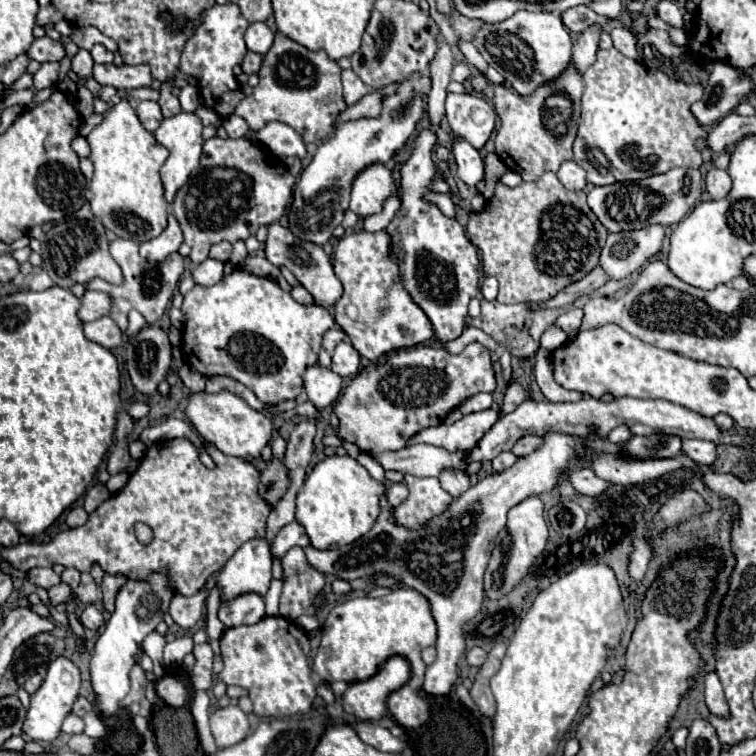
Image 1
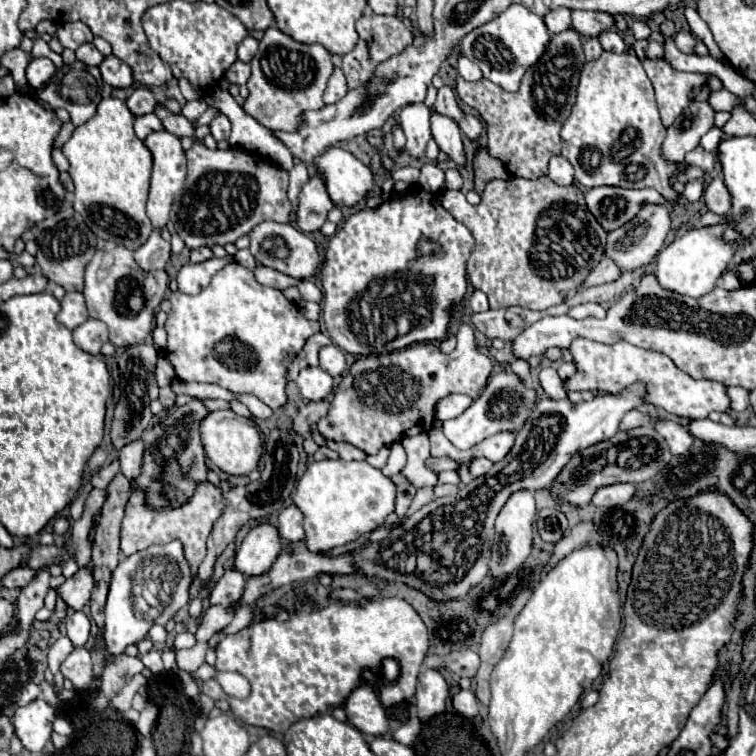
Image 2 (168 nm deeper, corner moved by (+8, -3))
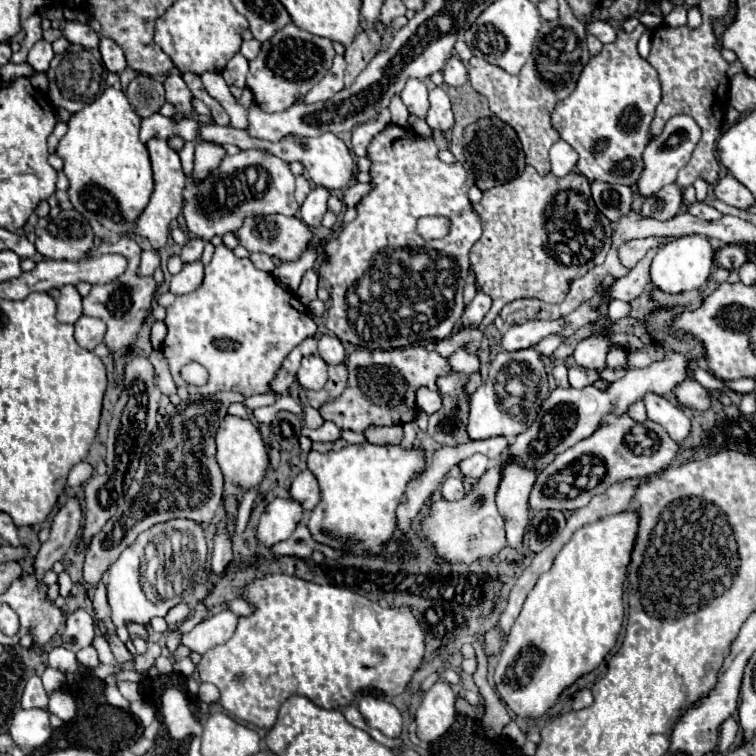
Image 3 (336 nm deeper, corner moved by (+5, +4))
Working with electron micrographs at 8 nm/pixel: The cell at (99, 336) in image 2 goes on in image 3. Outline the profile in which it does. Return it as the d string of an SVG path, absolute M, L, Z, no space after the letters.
M80 316L74 328L76 328L76 334L74 334L76 342L86 350L94 350L104 340L104 334L106 334L104 320L92 318L92 316Z

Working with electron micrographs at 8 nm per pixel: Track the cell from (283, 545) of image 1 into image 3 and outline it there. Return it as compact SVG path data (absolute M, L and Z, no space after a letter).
M302 470L296 476L296 480L292 482L290 496L292 496L292 500L296 500L304 508L304 512L310 512L320 502L320 492L318 492L316 478L308 470Z

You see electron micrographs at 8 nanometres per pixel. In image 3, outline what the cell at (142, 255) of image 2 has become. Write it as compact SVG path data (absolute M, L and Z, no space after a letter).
M144 250L138 268L140 276L152 276L156 268L160 268L160 254L156 250Z

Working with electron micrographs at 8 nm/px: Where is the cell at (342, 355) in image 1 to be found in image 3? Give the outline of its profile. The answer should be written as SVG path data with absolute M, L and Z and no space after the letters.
M324 334L318 338L318 352L322 356L322 360L326 364L342 364L346 360L346 354L344 354L344 346L340 340L336 340L336 336L332 334Z

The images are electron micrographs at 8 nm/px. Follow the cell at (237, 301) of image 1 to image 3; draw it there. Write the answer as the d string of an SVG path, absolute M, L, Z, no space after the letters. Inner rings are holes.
M216 246L212 262L206 266L202 286L190 294L176 296L166 312L164 322L168 326L168 336L164 340L164 354L170 362L174 382L186 386L190 394L212 394L218 390L234 390L244 396L270 394L270 382L276 378L286 354L316 332L316 322L292 292L280 288L270 272L258 270L248 258L234 256L226 246ZM190 362L198 362L208 370L208 382L204 386L192 386L182 380L180 368Z

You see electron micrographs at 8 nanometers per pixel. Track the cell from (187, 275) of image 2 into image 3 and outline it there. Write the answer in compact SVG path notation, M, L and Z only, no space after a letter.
M200 260L188 262L176 276L172 276L170 292L176 296L188 294L188 292L196 290L202 284L202 280L204 280L204 264Z

